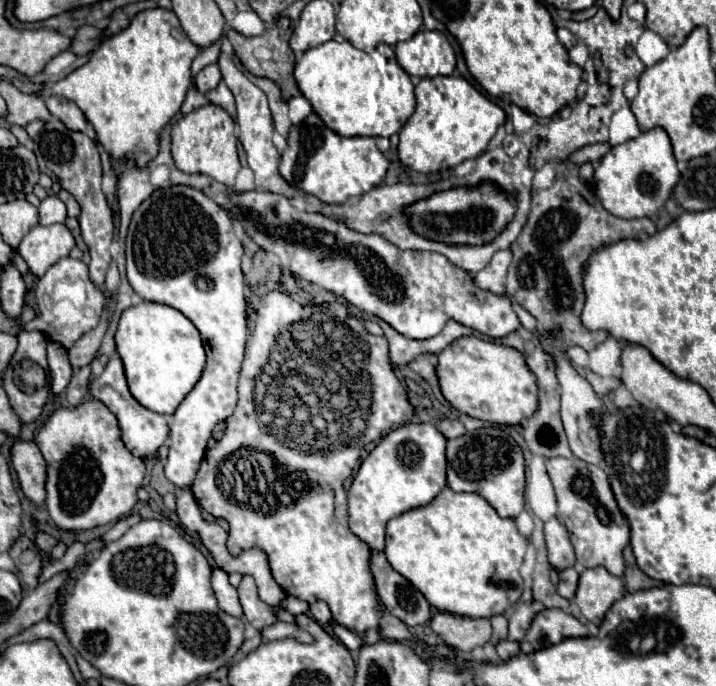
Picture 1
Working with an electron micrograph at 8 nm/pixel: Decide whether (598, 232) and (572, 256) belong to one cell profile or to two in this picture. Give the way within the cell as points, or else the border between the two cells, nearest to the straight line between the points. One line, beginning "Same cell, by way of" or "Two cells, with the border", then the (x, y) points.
Same cell, by way of (585, 241)

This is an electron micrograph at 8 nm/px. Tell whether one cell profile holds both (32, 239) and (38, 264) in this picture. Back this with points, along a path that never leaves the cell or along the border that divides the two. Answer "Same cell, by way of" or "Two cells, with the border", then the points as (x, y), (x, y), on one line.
Same cell, by way of (25, 242)

